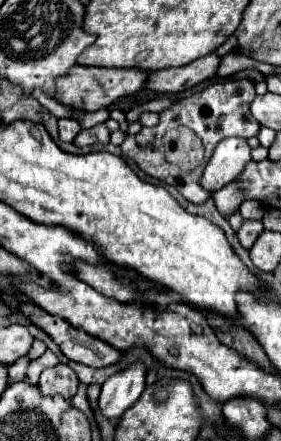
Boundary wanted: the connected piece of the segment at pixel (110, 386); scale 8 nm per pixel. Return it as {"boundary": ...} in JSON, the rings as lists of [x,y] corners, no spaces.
{"boundary":[[[140,360],[116,372],[102,384],[100,392],[102,414],[112,422],[116,422],[140,398],[144,386],[146,386],[146,368]]]}

